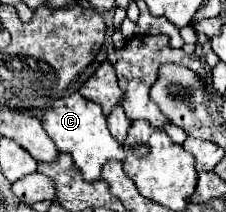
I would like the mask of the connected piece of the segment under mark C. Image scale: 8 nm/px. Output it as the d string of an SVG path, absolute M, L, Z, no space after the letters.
M77 92L67 96L67 98L63 98L63 100L57 100L51 108L45 110L43 128L53 138L53 142L59 148L59 152L69 152L73 156L75 166L81 170L81 174L83 174L83 178L87 182L101 180L101 168L105 166L105 162L109 162L109 160L125 162L125 150L109 134L105 116L101 112L101 106L97 106L97 102L85 100Z

